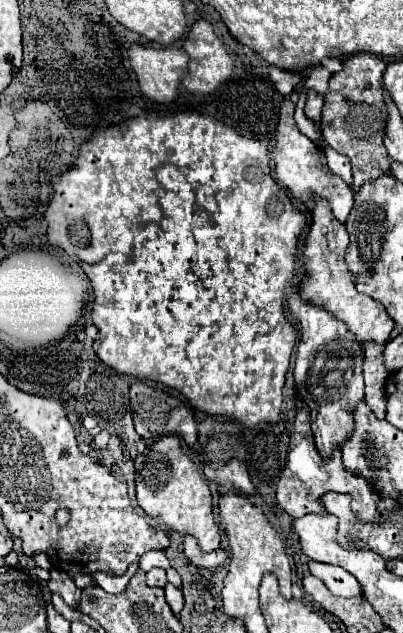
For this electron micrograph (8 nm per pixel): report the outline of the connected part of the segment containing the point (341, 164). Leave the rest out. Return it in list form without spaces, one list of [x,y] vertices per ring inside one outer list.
[[[324,147],[326,159],[328,159],[328,167],[332,169],[332,173],[340,175],[350,187],[352,187],[352,171],[350,171],[350,159],[346,159],[344,155],[336,153],[332,147]]]

